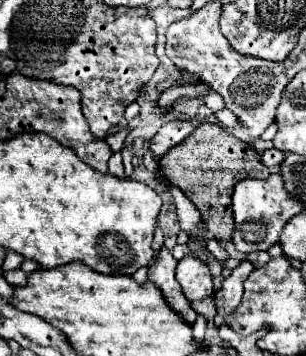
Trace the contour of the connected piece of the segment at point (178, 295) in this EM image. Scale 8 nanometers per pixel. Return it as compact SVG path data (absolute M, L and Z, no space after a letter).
M162 247L158 251L158 257L148 265L148 281L152 281L156 287L160 287L160 291L164 293L170 307L174 311L178 311L184 317L184 321L194 323L196 311L190 307L190 301L184 297L184 293L174 277L176 265L178 265L178 261L172 257L172 253L166 247Z

